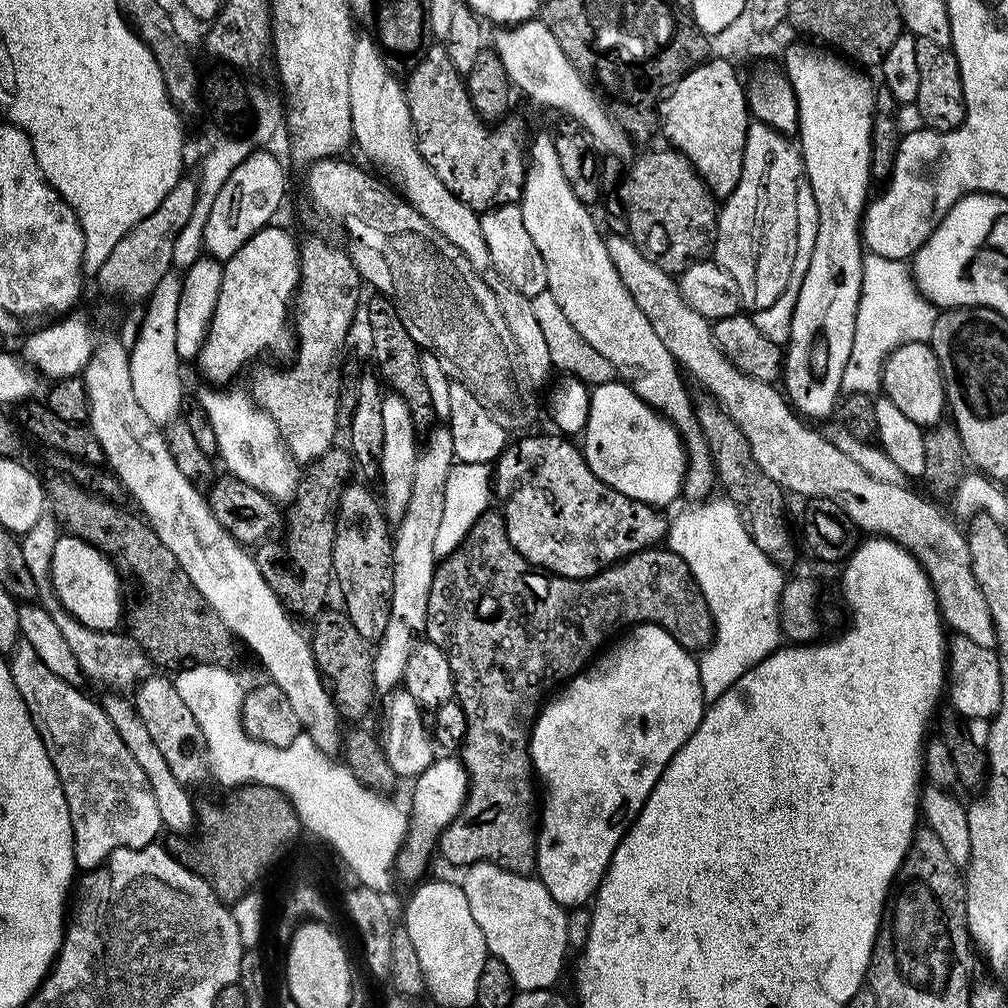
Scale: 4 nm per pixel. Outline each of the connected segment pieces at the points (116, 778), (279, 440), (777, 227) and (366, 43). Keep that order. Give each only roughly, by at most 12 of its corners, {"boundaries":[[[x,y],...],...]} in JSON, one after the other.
{"boundaries":[[[23,642],[14,686],[54,762],[77,861],[162,832],[101,705]],[[251,391],[198,397],[229,477],[295,501],[302,468]],[[749,123],[715,262],[752,314],[794,265],[802,157]],[[379,43],[350,58],[355,147],[477,270],[492,255],[478,213],[416,145],[405,85]]]}

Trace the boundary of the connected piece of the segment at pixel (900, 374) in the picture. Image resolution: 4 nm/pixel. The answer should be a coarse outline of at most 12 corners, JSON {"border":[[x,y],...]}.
{"border":[[931,343],[886,358],[882,392],[910,422],[946,416],[944,379]]}

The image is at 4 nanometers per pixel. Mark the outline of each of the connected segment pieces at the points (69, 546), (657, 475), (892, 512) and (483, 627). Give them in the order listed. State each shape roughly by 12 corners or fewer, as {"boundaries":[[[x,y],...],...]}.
{"boundaries":[[[82,538],[54,546],[60,604],[94,630],[119,629],[126,600],[111,560]],[[623,382],[595,385],[582,451],[643,504],[681,499],[676,427]],[[606,243],[681,369],[762,474],[902,545],[945,625],[995,648],[968,538],[911,487],[870,478],[775,383],[736,369],[679,283]],[[489,510],[424,636],[468,723],[446,863],[535,873],[528,739],[619,628],[693,654],[712,615],[667,546],[530,570]]]}

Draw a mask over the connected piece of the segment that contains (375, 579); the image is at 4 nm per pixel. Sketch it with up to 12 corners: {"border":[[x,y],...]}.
{"border":[[367,483],[340,496],[332,575],[348,623],[379,642],[394,536]]}

